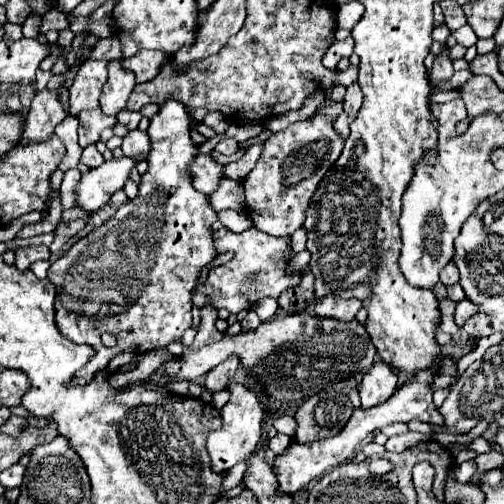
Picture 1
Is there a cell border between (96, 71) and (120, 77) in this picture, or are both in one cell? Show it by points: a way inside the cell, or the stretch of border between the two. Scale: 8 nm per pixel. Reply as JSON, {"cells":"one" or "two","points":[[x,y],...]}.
{"cells":"two","points":[[100,108],[99,100],[102,94],[102,89],[108,80],[108,63]]}

